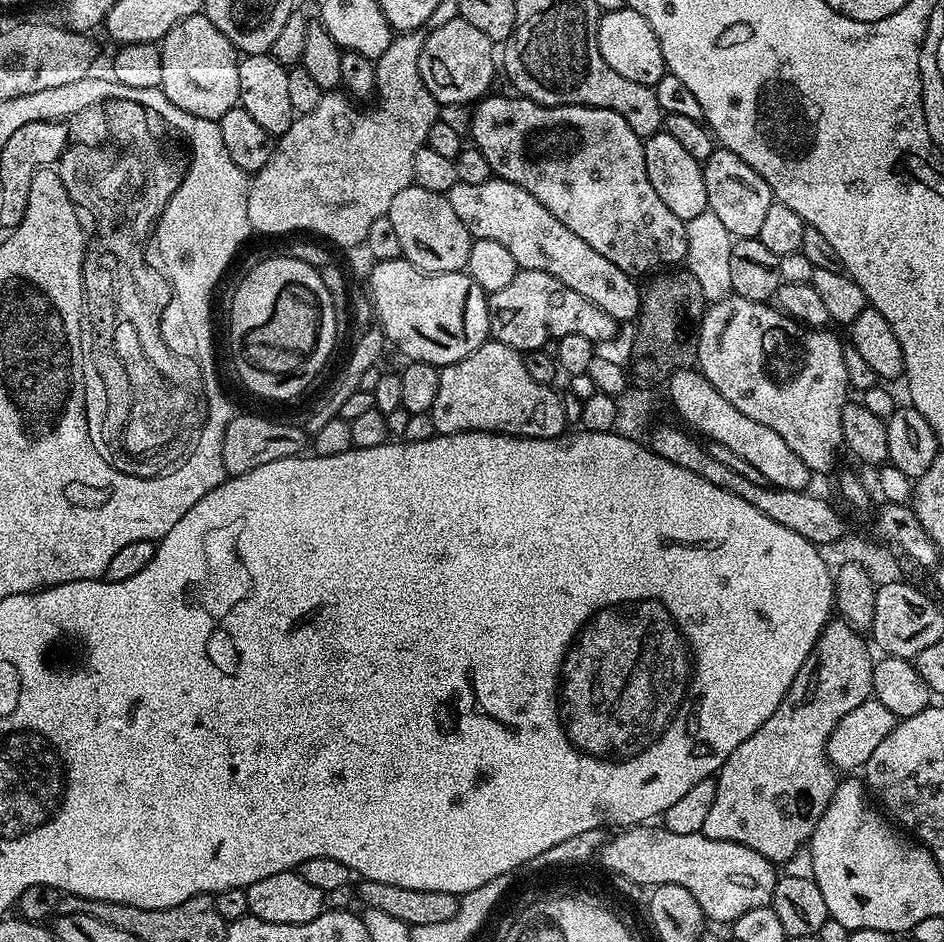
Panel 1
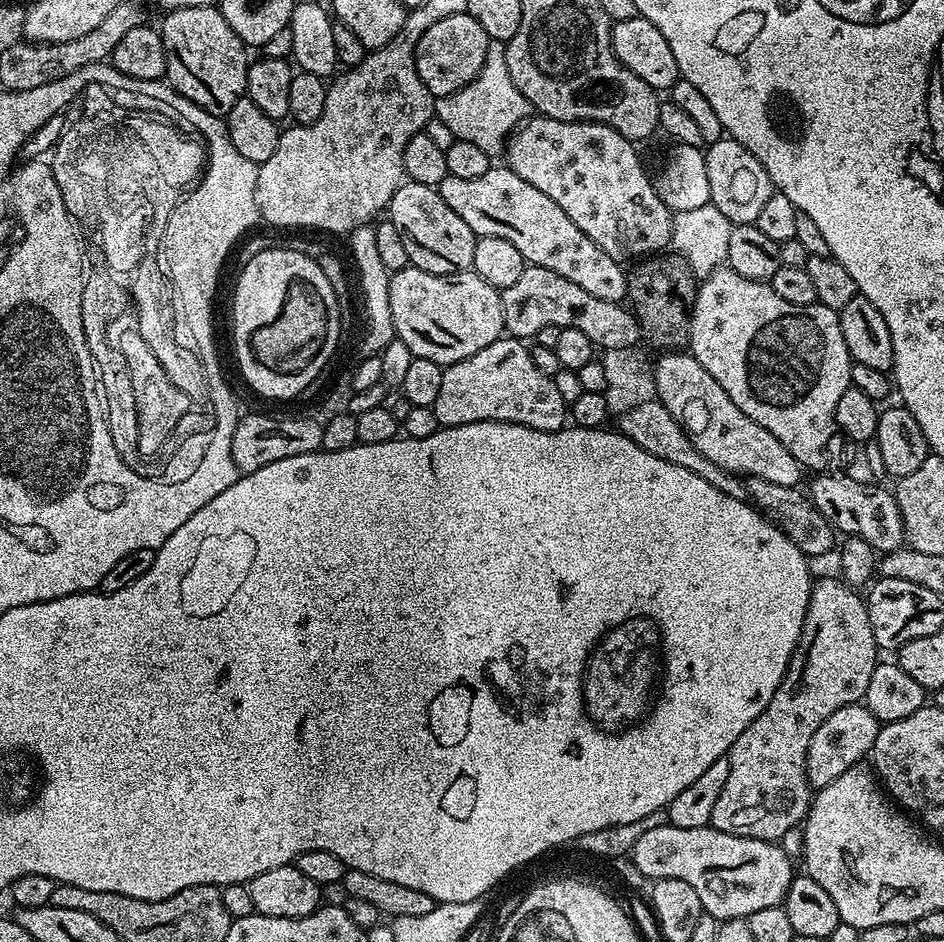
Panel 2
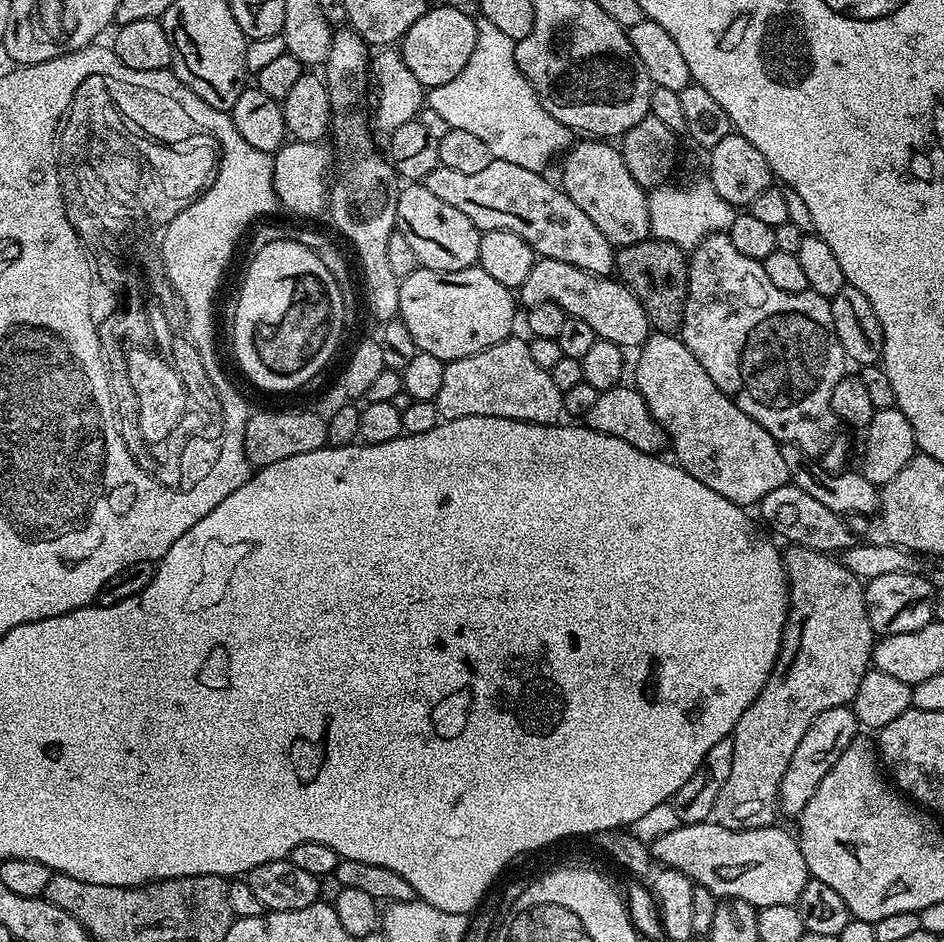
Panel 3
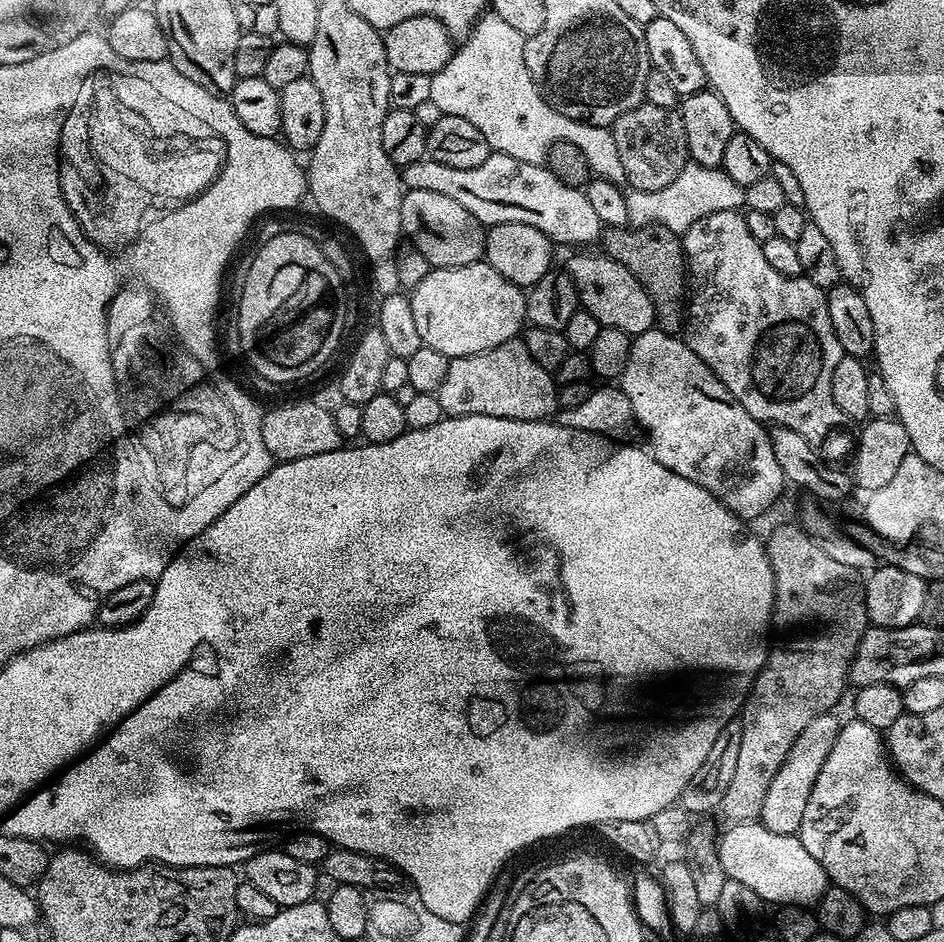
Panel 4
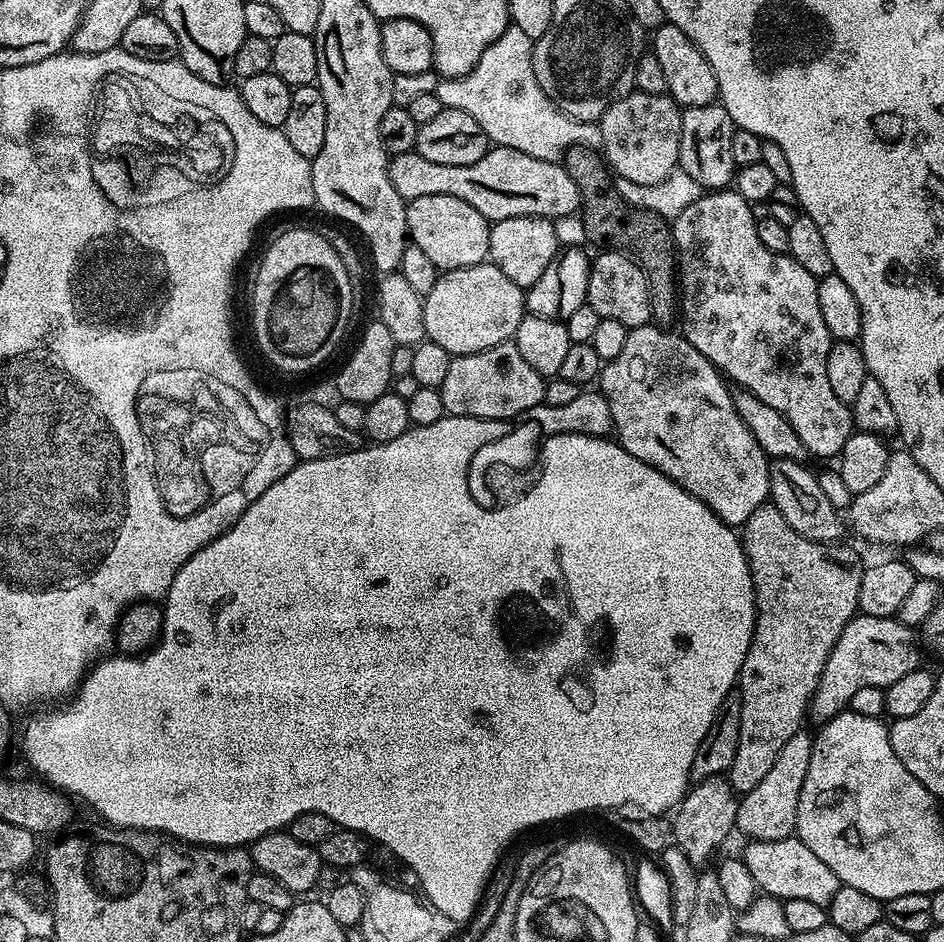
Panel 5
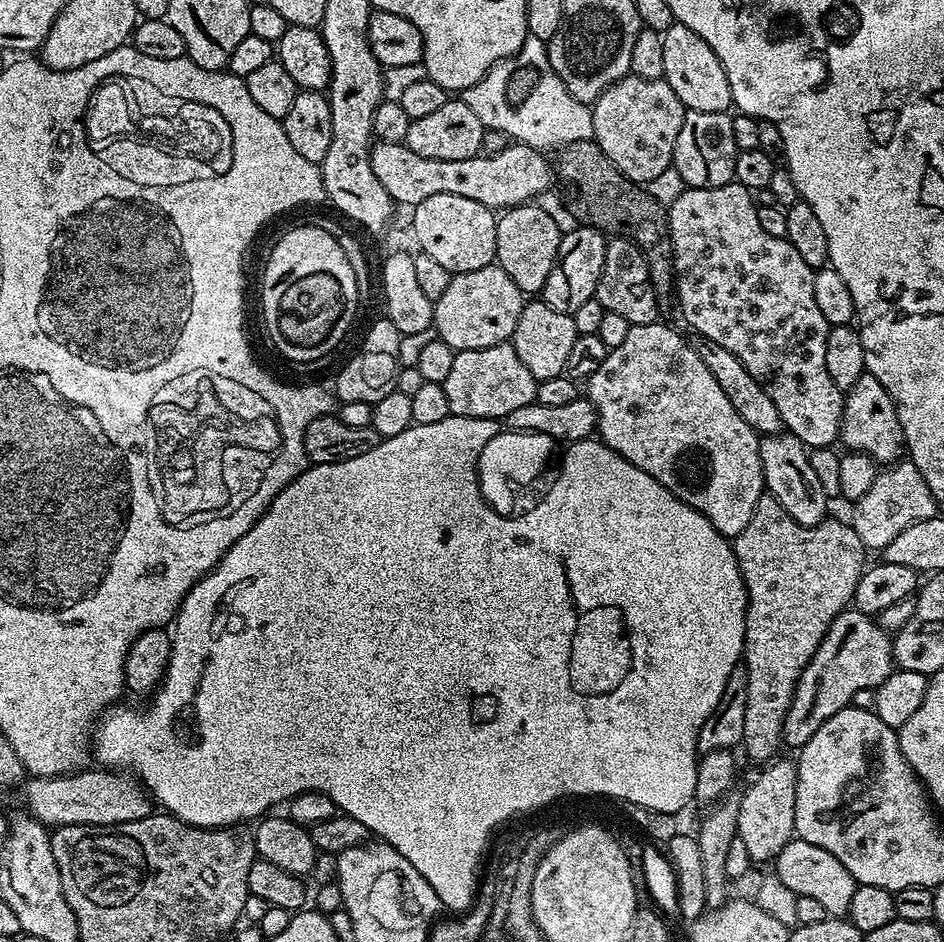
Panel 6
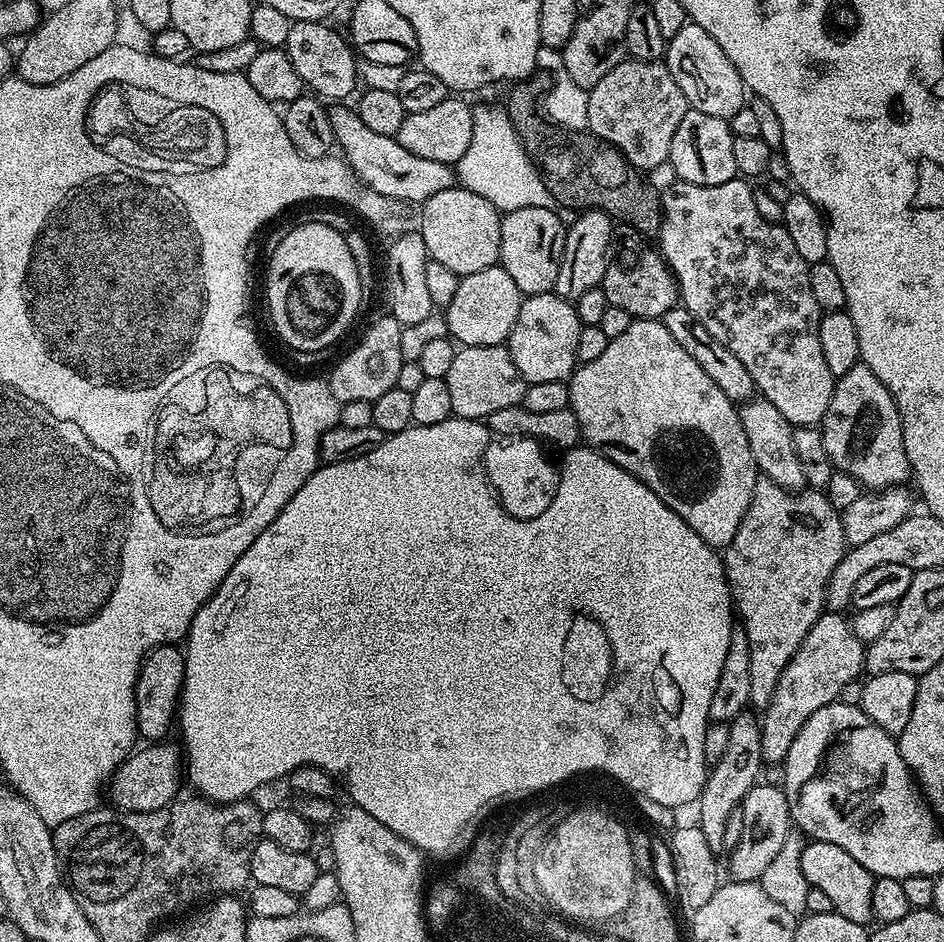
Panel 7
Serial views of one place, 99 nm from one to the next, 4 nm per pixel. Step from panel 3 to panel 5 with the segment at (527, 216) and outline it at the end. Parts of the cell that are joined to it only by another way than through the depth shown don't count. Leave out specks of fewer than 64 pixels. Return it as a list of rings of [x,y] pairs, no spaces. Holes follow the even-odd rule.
[[[489,147],[488,153],[478,162],[470,162],[470,166],[441,166],[439,162],[429,162],[422,158],[422,154],[410,151],[406,154],[398,154],[391,157],[388,162],[390,182],[394,182],[394,190],[406,202],[414,198],[426,198],[434,194],[446,194],[454,198],[462,198],[478,214],[482,214],[489,222],[505,220],[506,218],[518,218],[519,216],[571,216],[580,207],[580,191],[574,186],[574,178],[564,169],[563,163],[534,158],[530,154],[522,154],[522,150],[513,148]]]

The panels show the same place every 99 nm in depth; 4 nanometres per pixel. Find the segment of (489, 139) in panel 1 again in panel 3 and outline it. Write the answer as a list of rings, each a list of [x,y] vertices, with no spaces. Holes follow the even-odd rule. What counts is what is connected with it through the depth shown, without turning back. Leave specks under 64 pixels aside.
[[[584,138],[581,141],[581,144],[580,141],[573,143],[559,161],[559,187],[617,249],[649,239],[650,214],[646,190],[638,186],[638,182],[634,182],[634,174],[626,170],[619,147],[604,138]]]

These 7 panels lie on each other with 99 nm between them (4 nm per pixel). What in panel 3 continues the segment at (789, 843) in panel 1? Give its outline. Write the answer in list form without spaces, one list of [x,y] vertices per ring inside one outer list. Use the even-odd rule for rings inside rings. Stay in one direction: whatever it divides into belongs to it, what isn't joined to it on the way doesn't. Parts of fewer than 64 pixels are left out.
[[[788,546],[782,552],[784,568],[788,572],[788,617],[782,634],[782,646],[774,670],[762,686],[758,698],[746,706],[746,714],[738,718],[732,731],[734,766],[718,798],[714,798],[712,820],[726,830],[758,830],[771,828],[777,823],[780,812],[780,787],[786,766],[802,742],[802,734],[810,730],[810,722],[822,714],[822,710],[842,708],[853,703],[858,686],[872,664],[874,633],[866,614],[864,584],[835,555],[815,552],[803,546]]]

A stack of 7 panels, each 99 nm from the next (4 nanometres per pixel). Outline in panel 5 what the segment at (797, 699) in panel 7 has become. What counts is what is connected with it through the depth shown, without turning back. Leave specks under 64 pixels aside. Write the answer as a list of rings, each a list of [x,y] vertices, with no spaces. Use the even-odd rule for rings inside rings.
[[[863,614],[853,616],[842,630],[834,650],[830,650],[830,658],[826,658],[822,678],[812,695],[811,719],[823,722],[834,718],[849,707],[858,690],[867,687],[885,689],[898,682],[898,678],[910,674],[910,670],[921,667],[920,648],[922,652],[917,629],[903,624],[899,618]]]

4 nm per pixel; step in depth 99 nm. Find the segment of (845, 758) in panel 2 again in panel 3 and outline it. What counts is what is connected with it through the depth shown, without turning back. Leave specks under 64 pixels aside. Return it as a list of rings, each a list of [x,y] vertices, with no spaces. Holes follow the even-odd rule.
[[[851,707],[822,710],[814,722],[810,722],[810,730],[802,734],[802,742],[798,742],[798,750],[794,750],[794,758],[790,758],[790,766],[786,766],[786,774],[782,776],[780,787],[780,812],[783,815],[799,817],[800,811],[814,798],[814,790],[822,782],[826,774],[830,774],[830,766],[842,758],[846,746],[850,746],[858,736],[858,723]]]

